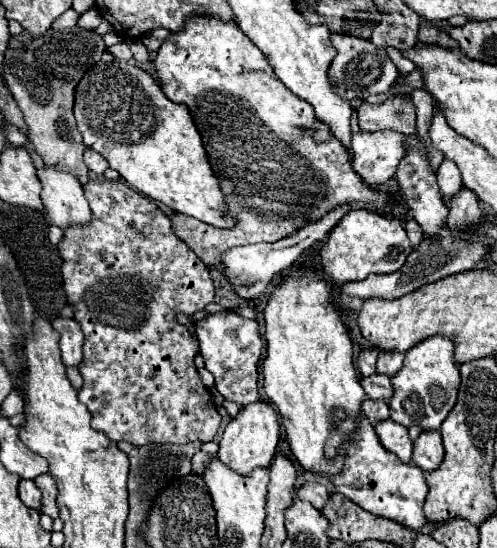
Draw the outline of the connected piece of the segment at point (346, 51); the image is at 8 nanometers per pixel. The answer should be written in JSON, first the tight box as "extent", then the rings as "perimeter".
{"extent":[328,34,398,100],"perimeter":[[[332,34],[332,44],[336,46],[338,56],[332,62],[332,68],[328,74],[334,82],[338,96],[344,96],[346,100],[354,100],[354,98],[366,98],[370,94],[382,94],[398,78],[398,70],[390,60],[390,56],[386,54],[386,48],[378,48],[370,40],[344,36],[344,34]]]}

